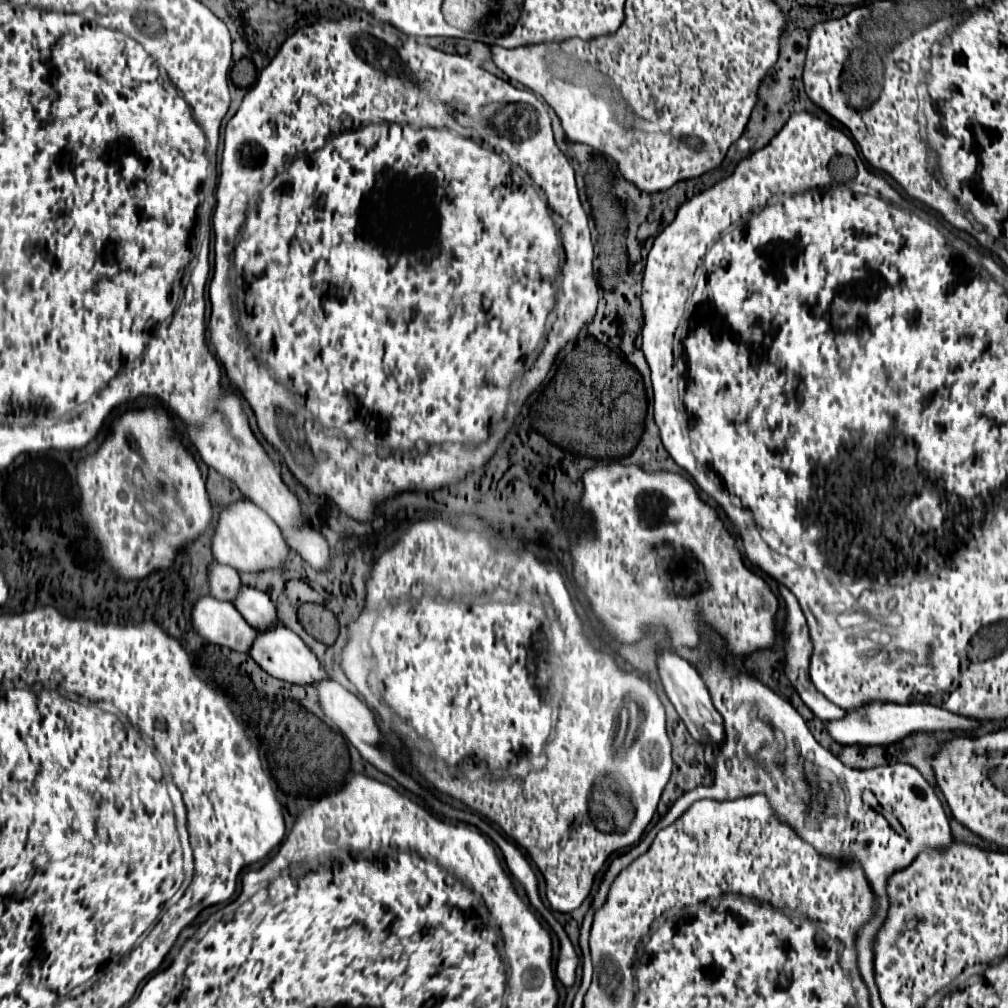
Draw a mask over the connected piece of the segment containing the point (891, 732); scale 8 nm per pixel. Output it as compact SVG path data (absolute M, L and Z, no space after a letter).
M864 702L856 710L846 710L846 716L840 720L824 722L830 738L838 744L892 744L902 740L912 732L936 732L936 730L972 730L976 722L972 718L964 718L952 714L944 708L932 704L894 704L894 702Z

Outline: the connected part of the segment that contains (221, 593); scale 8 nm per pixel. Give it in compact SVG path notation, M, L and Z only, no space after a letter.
M212 562L206 574L208 574L208 584L210 584L210 594L218 600L232 600L242 586L238 572L220 562Z

